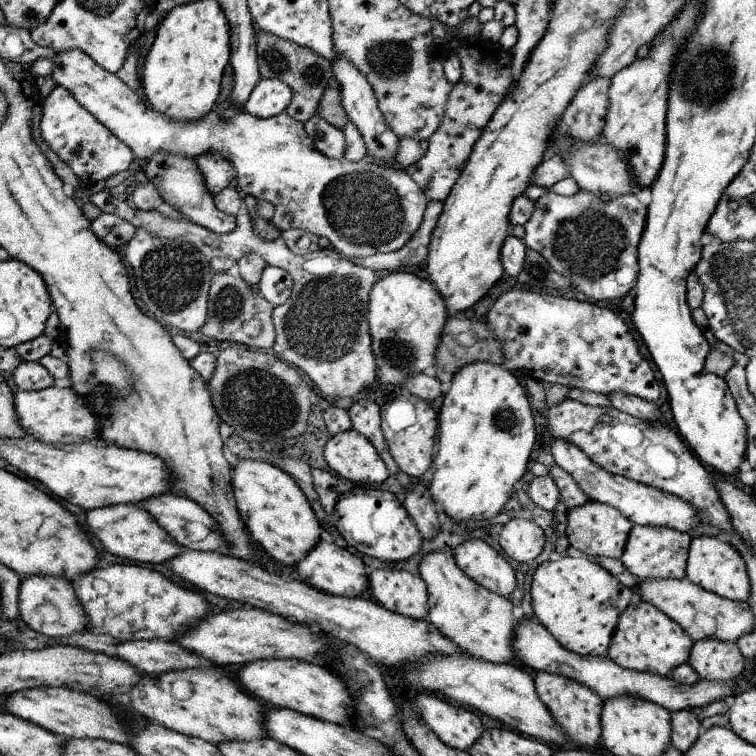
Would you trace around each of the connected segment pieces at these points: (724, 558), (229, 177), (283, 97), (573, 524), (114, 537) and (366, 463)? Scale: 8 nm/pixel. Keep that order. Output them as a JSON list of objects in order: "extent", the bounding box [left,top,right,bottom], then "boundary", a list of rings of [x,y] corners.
[{"extent":[685,535,751,602],"boundary":[[[698,535],[691,540],[685,577],[696,586],[733,601],[744,602],[750,596],[751,582],[740,551],[714,536]]]},{"extent":[196,151,235,196],"boundary":[[[216,151],[196,157],[196,162],[199,162],[204,182],[213,196],[235,180],[235,166]]]},{"extent":[243,78,294,119],"boundary":[[[261,78],[243,108],[251,115],[267,119],[284,112],[293,97],[294,91],[287,83],[280,79]]]},{"extent":[566,499,634,559],"boundary":[[[588,499],[582,506],[569,509],[567,518],[566,536],[569,544],[582,550],[589,558],[600,555],[601,557],[620,559],[629,532],[634,525],[618,509],[592,499]]]},{"extent":[86,504,187,564],"boundary":[[[119,504],[109,507],[100,507],[87,511],[86,518],[96,534],[96,538],[108,552],[138,562],[138,564],[158,564],[170,562],[181,555],[187,548],[183,547],[155,518],[140,504]]]},{"extent":[323,428,390,486],"boundary":[[[354,428],[331,435],[325,444],[323,455],[328,466],[338,476],[360,486],[380,485],[390,476],[388,467],[372,441]]]}]

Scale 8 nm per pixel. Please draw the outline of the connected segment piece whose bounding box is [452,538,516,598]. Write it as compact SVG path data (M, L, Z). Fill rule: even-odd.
M466 540L452 551L460 570L478 585L506 598L515 591L512 566L484 540Z

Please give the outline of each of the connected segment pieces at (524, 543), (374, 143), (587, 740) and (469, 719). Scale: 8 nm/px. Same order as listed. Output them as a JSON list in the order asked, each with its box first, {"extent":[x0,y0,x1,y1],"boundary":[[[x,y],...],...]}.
[{"extent":[500,517,545,562],"boundary":[[[512,517],[502,525],[500,546],[516,562],[536,561],[545,545],[544,531],[532,520]]]},{"extent":[331,53,399,162],"boundary":[[[336,53],[337,57],[331,64],[331,71],[334,78],[339,82],[342,108],[346,111],[347,117],[360,131],[367,146],[368,155],[376,162],[384,162],[388,158],[394,158],[399,146],[399,138],[394,131],[386,124],[384,115],[377,105],[377,98],[368,79],[356,66],[347,61],[342,53]]]},{"extent":[533,671,604,748],"boundary":[[[537,671],[533,675],[539,699],[552,713],[557,724],[563,728],[562,731],[567,734],[567,740],[576,742],[579,748],[594,748],[602,732],[601,712],[604,700],[601,696],[586,685],[561,674]]]},{"extent":[416,693,485,751],"boundary":[[[418,693],[416,704],[425,725],[450,748],[467,751],[485,729],[470,709],[458,707],[434,693]]]}]

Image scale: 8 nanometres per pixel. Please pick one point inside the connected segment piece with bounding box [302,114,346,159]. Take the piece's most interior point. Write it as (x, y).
(329, 140)

